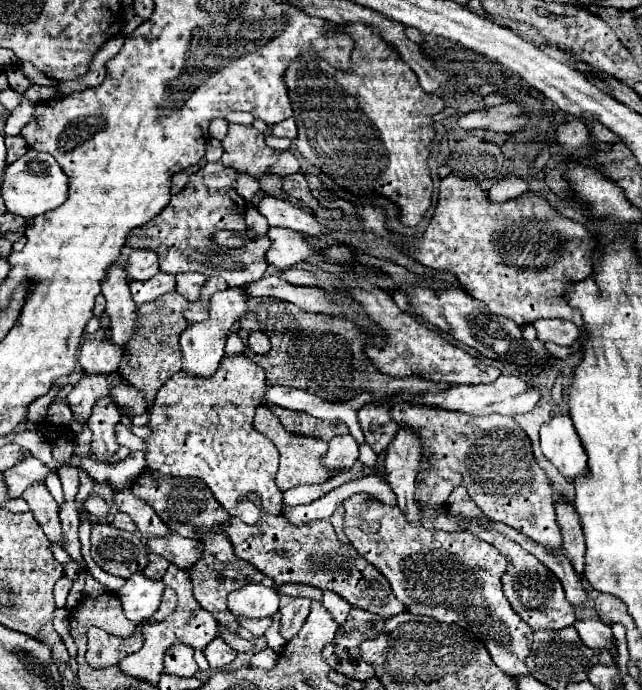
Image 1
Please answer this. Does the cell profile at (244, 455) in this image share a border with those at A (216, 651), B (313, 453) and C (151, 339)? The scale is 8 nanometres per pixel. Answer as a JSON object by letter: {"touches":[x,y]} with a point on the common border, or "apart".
{"A":"apart","B":{"touches":[272,443]},"C":{"touches":[162,386]}}

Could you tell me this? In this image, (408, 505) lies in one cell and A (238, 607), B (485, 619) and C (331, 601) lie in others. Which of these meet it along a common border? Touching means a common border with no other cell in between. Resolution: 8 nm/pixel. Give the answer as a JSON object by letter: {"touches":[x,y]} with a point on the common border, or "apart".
{"A":"apart","B":{"touches":[404,516]},"C":"apart"}

